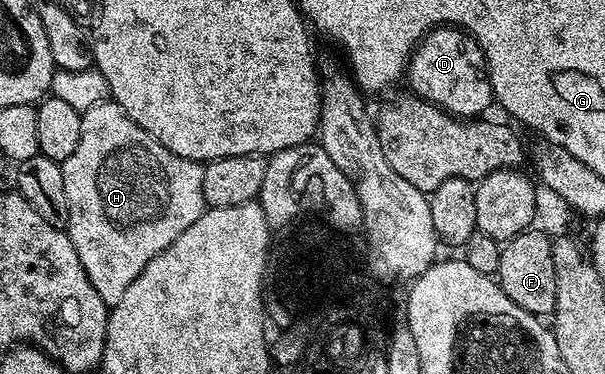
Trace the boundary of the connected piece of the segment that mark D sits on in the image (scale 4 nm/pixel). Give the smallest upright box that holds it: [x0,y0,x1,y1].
[407,26,494,118]

